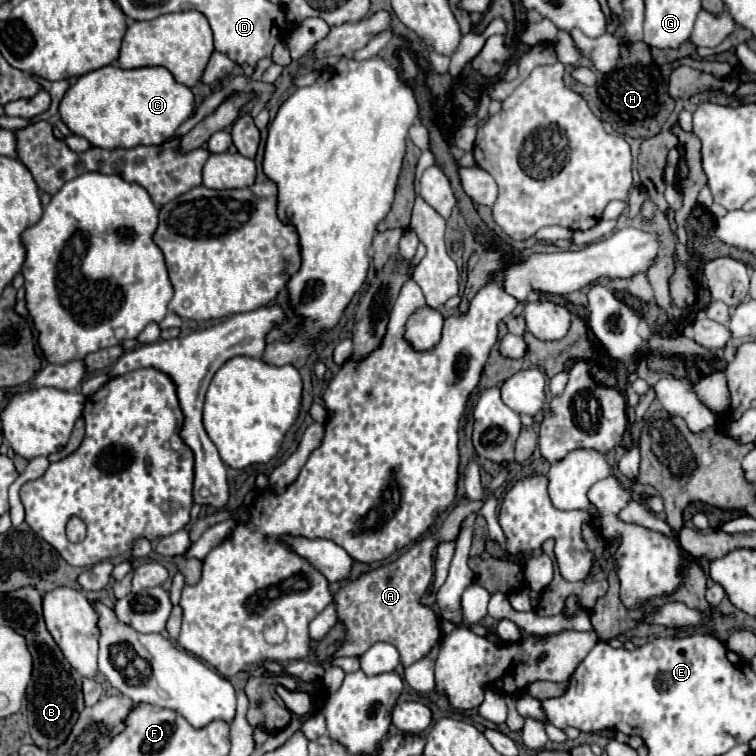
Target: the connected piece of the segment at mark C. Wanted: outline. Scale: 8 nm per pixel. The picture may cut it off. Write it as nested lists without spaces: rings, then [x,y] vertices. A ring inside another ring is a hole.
[[[105,65],[101,69],[81,75],[65,93],[59,103],[59,115],[71,133],[85,137],[93,147],[103,149],[131,149],[139,145],[159,145],[173,137],[177,127],[193,113],[193,93],[189,87],[175,81],[165,67],[139,67],[121,69],[119,65]]]

